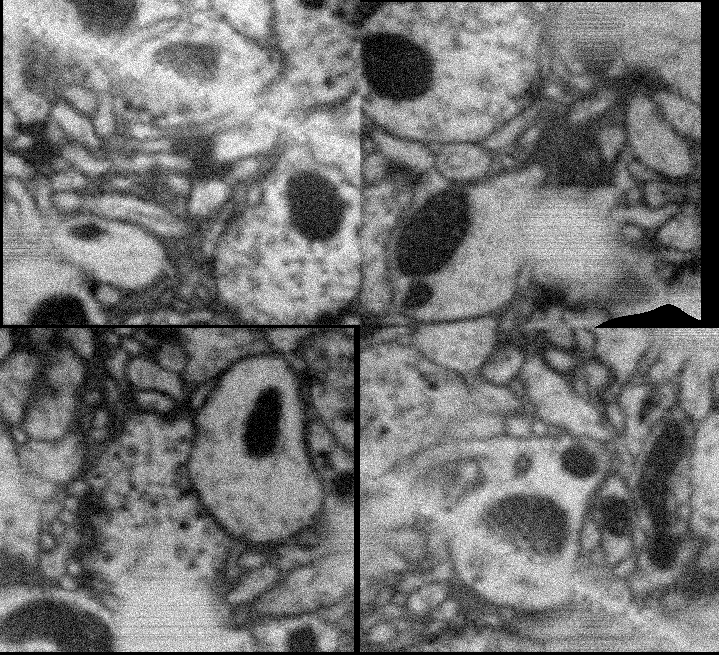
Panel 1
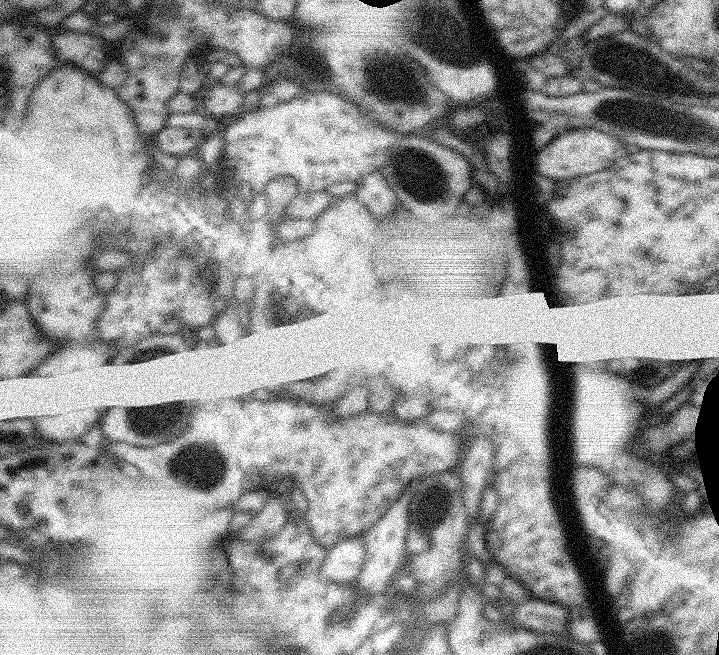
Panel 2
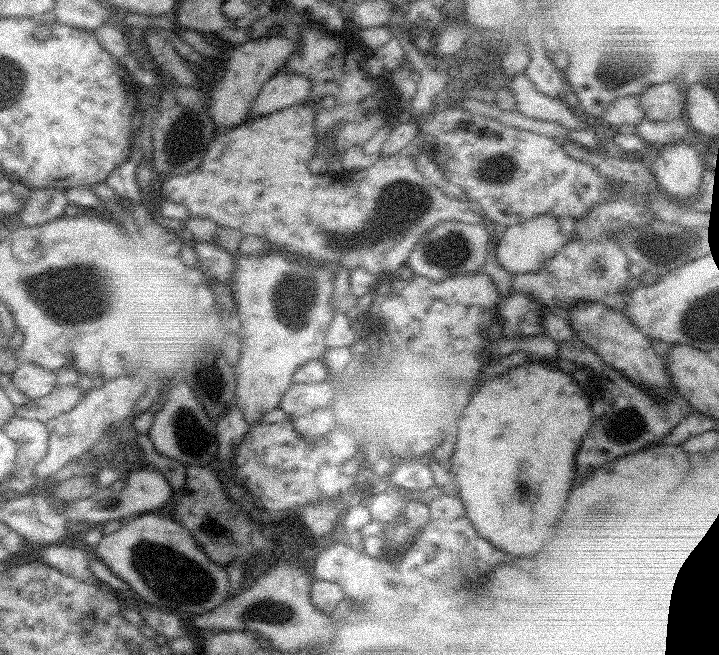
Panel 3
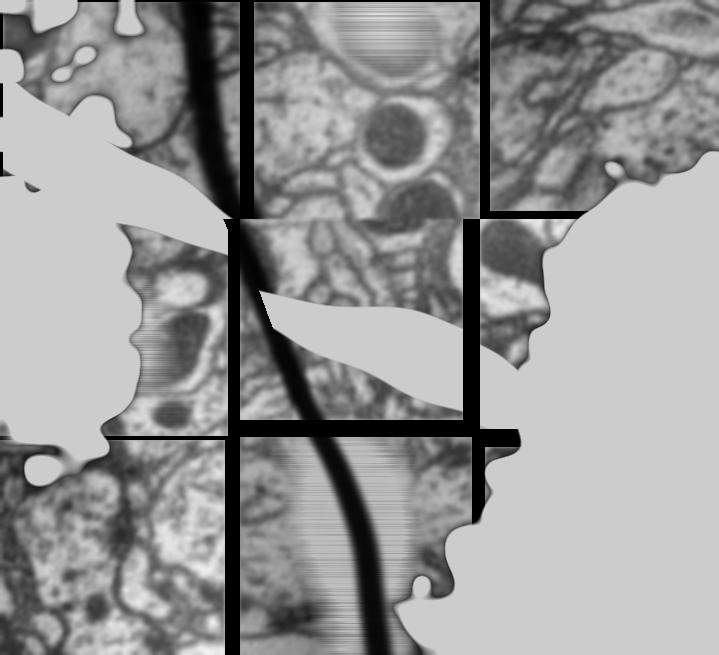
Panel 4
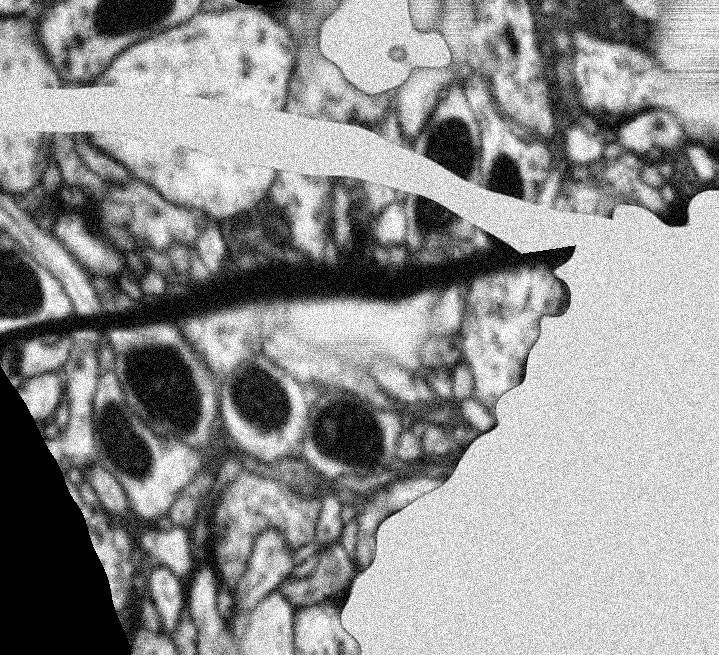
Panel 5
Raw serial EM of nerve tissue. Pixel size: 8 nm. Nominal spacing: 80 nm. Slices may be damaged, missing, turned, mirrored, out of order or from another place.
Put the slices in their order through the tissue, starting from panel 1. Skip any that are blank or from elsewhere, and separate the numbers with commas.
1, 3, 2, 5, 4

